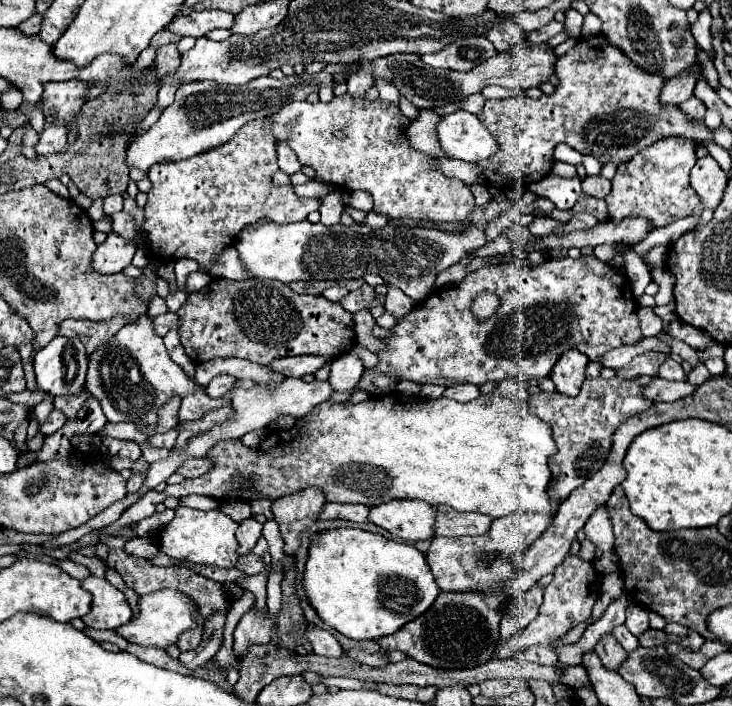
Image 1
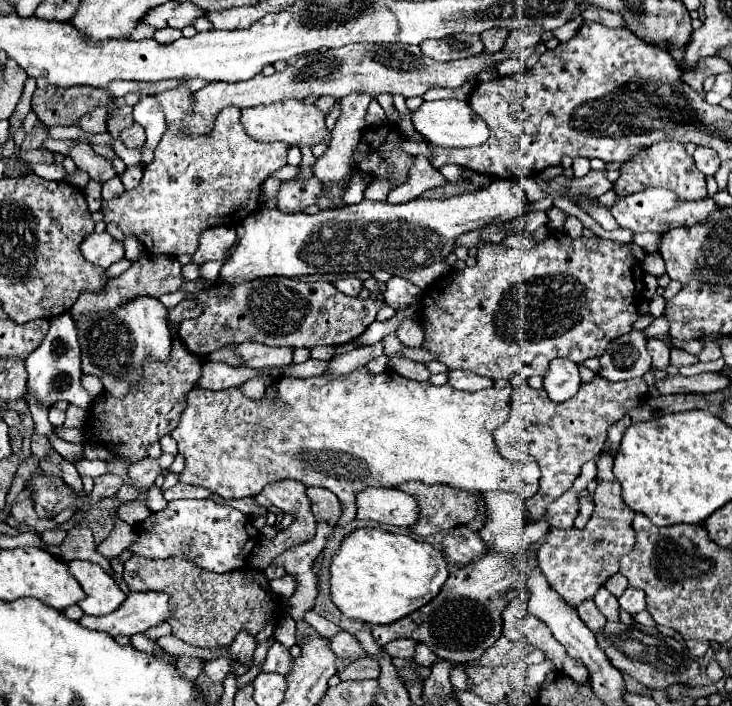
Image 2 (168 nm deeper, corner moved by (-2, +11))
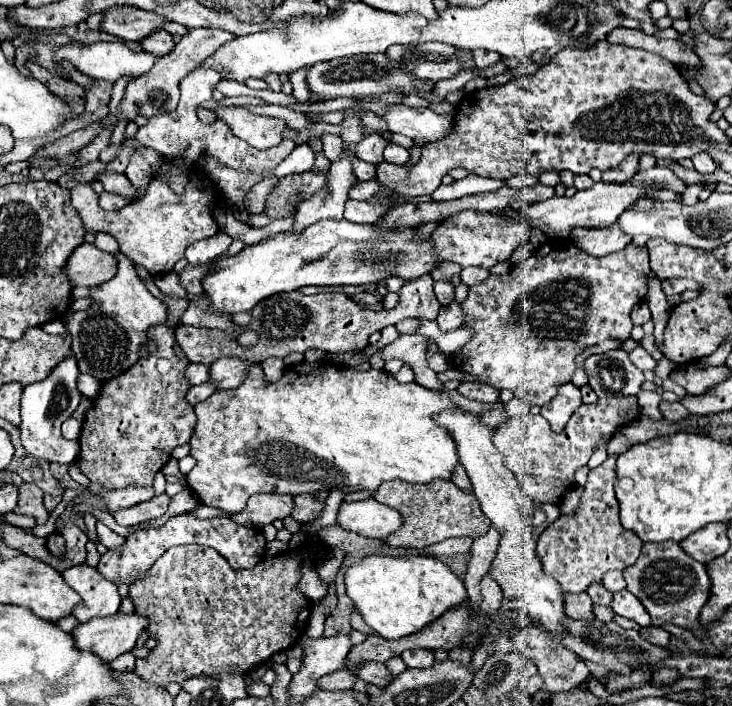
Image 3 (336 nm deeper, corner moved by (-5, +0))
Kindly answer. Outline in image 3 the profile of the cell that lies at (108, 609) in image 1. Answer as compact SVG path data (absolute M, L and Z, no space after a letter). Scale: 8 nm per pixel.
M75 565L65 569L63 579L81 595L81 603L71 611L79 623L87 623L93 617L109 617L119 611L121 597L117 585L107 581L95 567Z

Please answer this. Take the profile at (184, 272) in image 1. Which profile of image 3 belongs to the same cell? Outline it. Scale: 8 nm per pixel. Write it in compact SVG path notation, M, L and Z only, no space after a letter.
M219 231L209 239L201 239L201 241L195 241L193 245L189 245L185 251L185 259L191 265L203 265L203 263L223 255L227 251L227 247L231 245L231 241L233 239L227 233Z

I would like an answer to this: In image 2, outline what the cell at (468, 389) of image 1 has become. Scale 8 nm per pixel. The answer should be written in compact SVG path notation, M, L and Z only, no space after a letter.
M450 370L448 372L448 378L450 378L450 384L458 390L468 390L468 392L474 392L474 390L484 390L484 388L490 388L494 382L488 380L488 378L482 378L478 374L472 374L468 370Z

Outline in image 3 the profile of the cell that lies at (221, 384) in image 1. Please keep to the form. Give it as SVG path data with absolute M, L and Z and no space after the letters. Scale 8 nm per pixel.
M207 381L207 383L201 383L201 385L195 385L195 387L191 387L191 389L187 391L187 401L189 401L191 405L197 405L199 401L207 399L213 391L215 391L215 389L209 385L209 381Z

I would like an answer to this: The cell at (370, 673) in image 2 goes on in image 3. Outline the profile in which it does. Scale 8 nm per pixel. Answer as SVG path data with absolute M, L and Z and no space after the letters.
M341 669L341 671L335 671L331 675L323 675L319 681L317 681L317 687L319 689L351 689L353 683L355 683L355 675L349 671L349 669Z

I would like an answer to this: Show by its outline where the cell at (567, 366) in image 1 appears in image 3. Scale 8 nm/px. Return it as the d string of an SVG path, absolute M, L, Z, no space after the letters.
M565 383L563 387L559 387L557 397L541 407L541 415L549 421L555 433L561 433L579 405L581 405L581 391L575 385Z

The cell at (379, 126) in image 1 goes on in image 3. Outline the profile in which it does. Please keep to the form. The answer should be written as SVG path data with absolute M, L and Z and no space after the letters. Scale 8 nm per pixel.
M217 107L215 115L255 149L269 149L283 141L285 123L281 119L249 113L245 107Z

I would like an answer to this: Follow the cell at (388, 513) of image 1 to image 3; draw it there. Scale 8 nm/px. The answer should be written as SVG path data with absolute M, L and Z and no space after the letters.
M373 497L365 501L341 503L337 513L337 525L371 539L385 539L389 533L401 527L401 517L395 509L377 503Z

